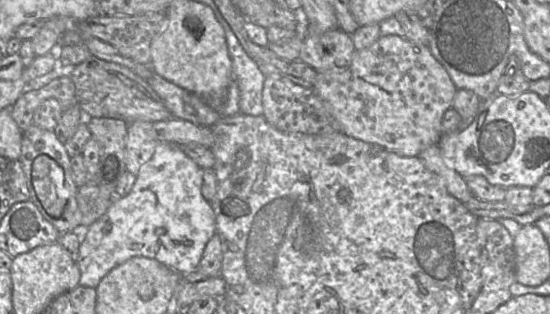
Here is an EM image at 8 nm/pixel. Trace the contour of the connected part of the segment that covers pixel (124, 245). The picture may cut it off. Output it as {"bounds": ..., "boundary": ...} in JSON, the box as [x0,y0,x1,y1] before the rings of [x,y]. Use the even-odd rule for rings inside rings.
{"bounds":[77,142,217,289],"boundary":[[[159,142],[152,158],[140,168],[131,191],[117,197],[101,218],[86,227],[77,259],[80,285],[96,289],[113,268],[135,256],[153,258],[182,275],[197,271],[206,244],[217,232],[215,213],[202,195],[202,183],[203,169],[179,145]]]}

